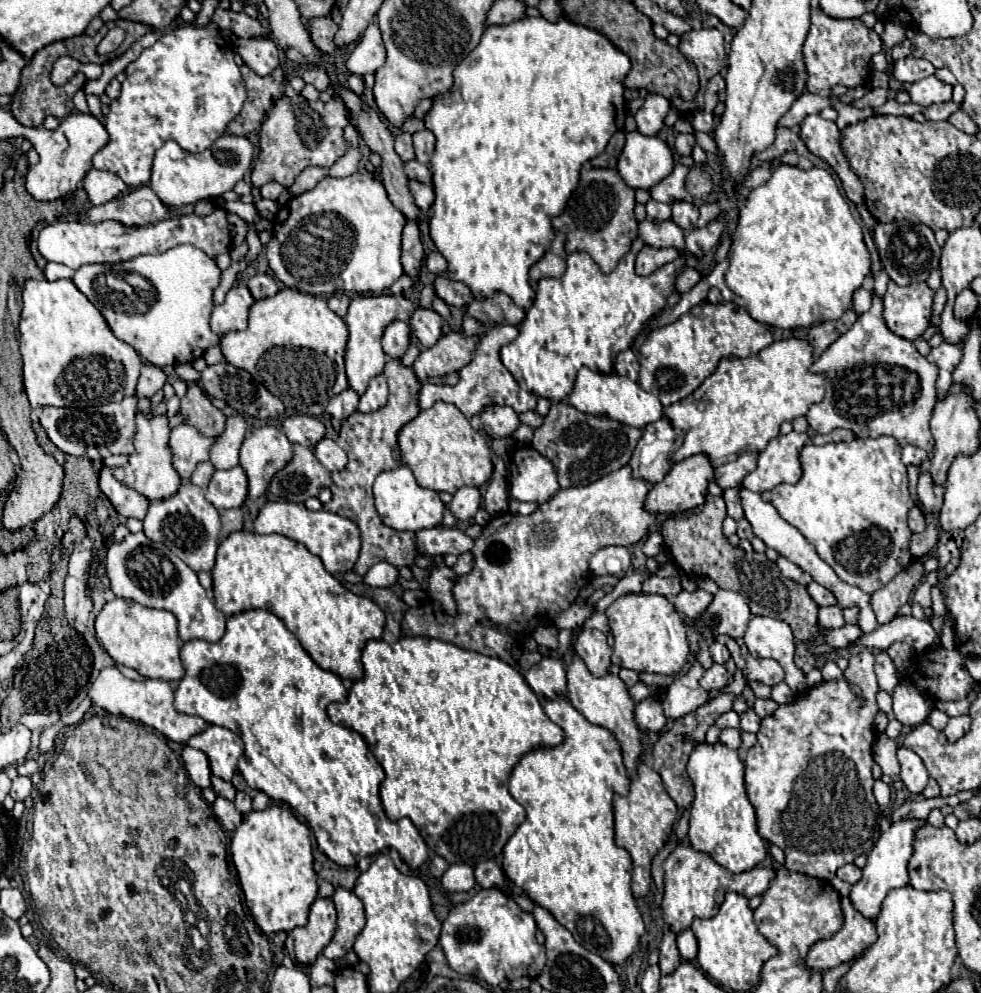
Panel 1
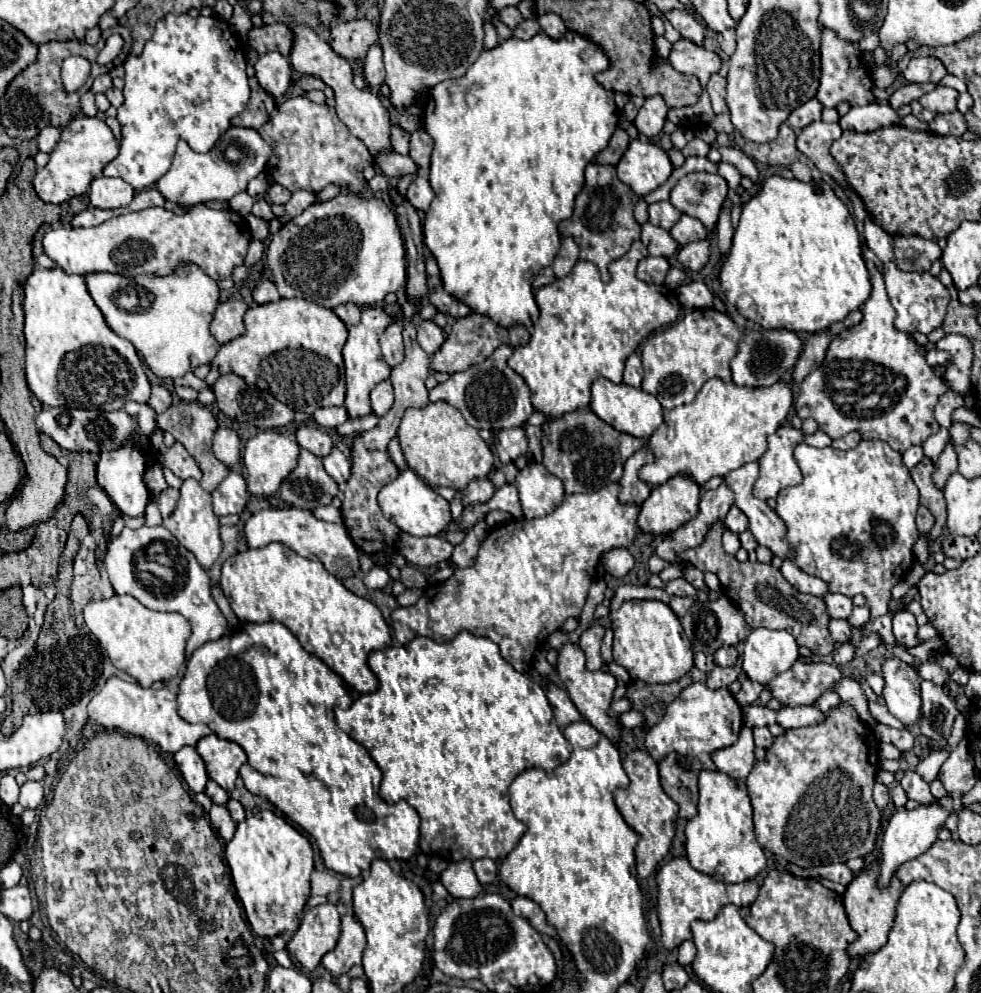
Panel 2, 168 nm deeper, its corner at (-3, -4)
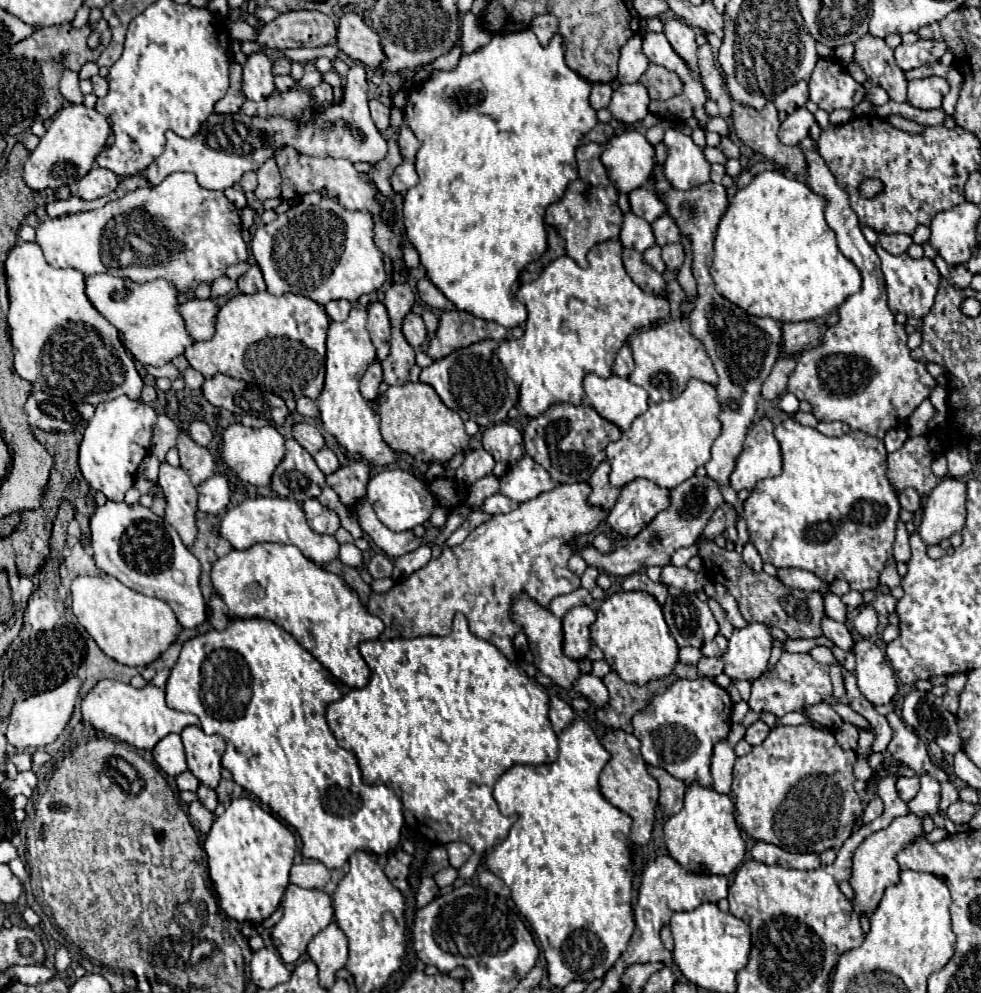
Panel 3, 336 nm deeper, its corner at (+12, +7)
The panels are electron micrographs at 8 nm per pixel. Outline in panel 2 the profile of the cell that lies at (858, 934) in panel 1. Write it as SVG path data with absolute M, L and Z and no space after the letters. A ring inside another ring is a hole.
M873 860L867 868L863 868L855 876L855 880L851 880L851 884L847 886L847 892L843 894L843 904L845 904L847 916L849 916L851 928L859 934L859 938L847 950L851 958L877 952L887 942L891 924L895 920L897 900L905 888L897 876L895 876L895 880L891 880L891 884L887 884L887 888L879 888L879 884L875 884L875 872L879 872L879 860Z

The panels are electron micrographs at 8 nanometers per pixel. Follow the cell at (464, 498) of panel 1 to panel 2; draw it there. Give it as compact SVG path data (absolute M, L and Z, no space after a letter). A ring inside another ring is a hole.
M475 478L471 484L463 490L463 504L477 504L477 502L487 502L495 494L495 486L491 478Z

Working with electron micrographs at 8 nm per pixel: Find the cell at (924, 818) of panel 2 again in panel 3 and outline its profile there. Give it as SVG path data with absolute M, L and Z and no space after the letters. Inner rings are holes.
M922 775L920 777L920 791L914 799L908 801L908 809L912 815L916 817L934 817L938 811L938 805L940 805L940 783L936 779L932 779L930 775Z

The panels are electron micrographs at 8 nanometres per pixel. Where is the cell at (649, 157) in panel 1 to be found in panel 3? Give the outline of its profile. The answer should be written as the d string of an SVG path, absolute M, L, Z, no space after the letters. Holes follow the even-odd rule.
M626 131L608 141L602 163L620 193L630 193L648 183L654 167L654 147L638 131Z

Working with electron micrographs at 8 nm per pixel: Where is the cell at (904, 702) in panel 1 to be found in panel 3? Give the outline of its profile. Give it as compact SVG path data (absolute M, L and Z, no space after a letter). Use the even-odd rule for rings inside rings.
M862 639L854 645L856 679L862 695L872 705L886 705L898 693L898 677L886 653L872 641Z

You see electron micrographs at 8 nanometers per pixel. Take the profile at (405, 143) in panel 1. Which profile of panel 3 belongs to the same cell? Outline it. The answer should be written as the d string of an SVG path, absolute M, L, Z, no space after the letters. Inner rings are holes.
M370 101L370 113L378 131L386 135L386 129L390 127L390 107L384 107L380 101Z

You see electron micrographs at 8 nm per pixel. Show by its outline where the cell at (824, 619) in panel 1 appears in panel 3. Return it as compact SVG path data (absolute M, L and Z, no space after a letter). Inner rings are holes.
M824 617L822 619L822 631L824 631L824 637L828 641L832 641L834 645L838 645L840 649L844 649L846 653L850 653L850 649L854 647L854 639L852 639L852 633L848 631L848 627L840 621L834 621L830 617Z

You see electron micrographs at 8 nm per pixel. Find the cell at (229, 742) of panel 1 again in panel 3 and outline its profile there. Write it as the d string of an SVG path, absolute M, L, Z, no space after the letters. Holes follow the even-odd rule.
M186 727L182 731L182 743L192 775L202 785L216 789L220 783L220 759L226 751L226 741L220 735L206 735L200 727Z

